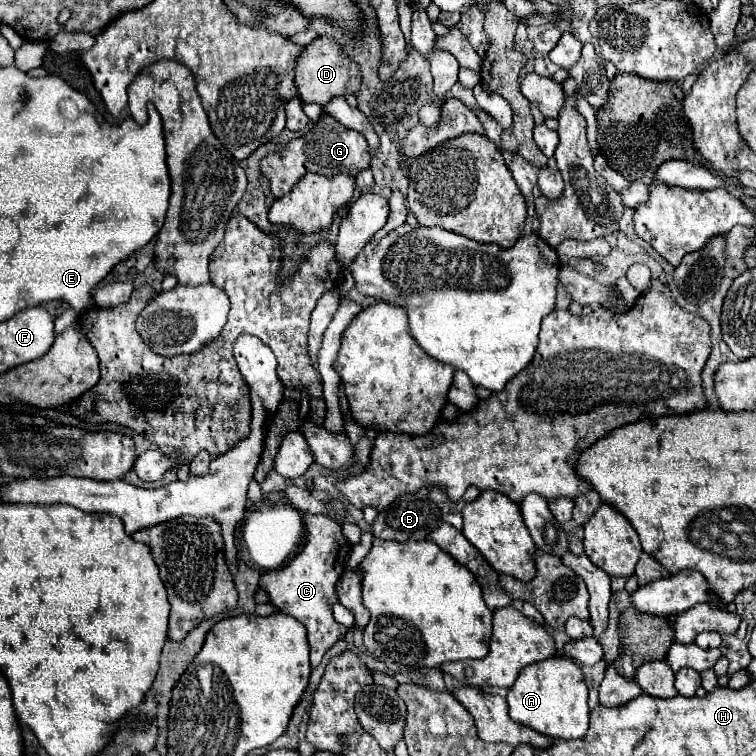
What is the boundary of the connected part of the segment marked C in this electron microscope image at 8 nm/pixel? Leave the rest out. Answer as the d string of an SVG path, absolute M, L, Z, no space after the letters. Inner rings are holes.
M304 516L304 526L306 526L306 546L302 548L302 552L288 566L282 566L272 572L264 572L260 576L258 588L268 594L270 602L282 614L292 616L306 626L310 664L314 668L318 666L326 650L332 648L349 631L332 618L332 604L336 602L334 586L344 572L344 562L348 558L350 546L344 540L340 524L336 524L328 516Z

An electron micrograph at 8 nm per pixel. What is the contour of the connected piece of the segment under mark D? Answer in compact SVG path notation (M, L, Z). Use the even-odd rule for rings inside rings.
M324 36L314 38L308 46L304 46L302 56L296 60L296 76L294 76L298 98L302 104L320 104L324 106L332 96L344 96L354 94L360 90L360 68L342 54L340 46Z

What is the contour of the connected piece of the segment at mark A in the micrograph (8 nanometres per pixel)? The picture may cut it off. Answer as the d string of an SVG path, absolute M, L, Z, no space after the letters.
M548 658L522 668L506 700L514 722L520 722L548 738L576 740L584 738L588 732L588 688L578 664L572 660Z

